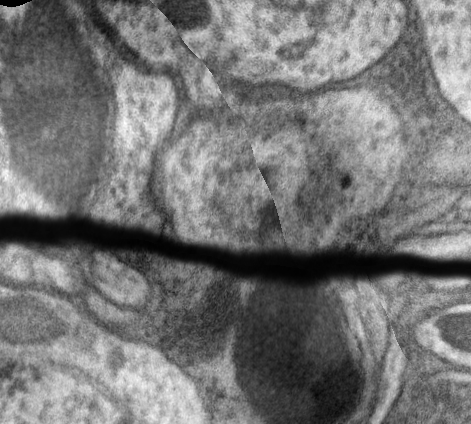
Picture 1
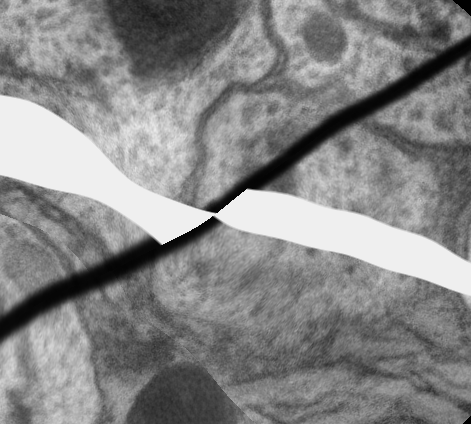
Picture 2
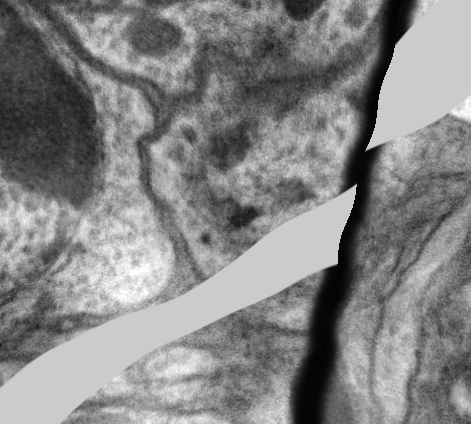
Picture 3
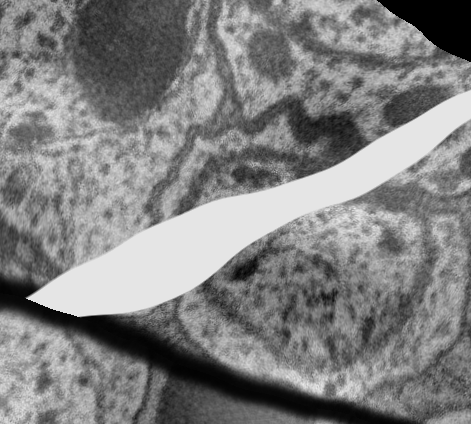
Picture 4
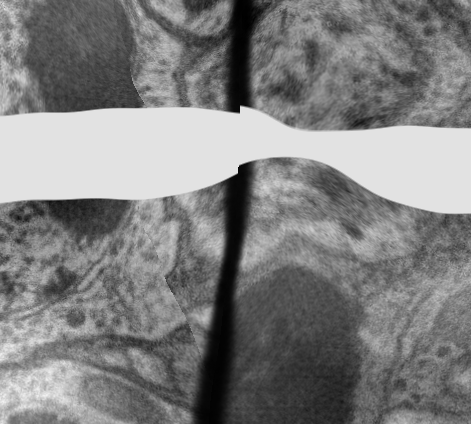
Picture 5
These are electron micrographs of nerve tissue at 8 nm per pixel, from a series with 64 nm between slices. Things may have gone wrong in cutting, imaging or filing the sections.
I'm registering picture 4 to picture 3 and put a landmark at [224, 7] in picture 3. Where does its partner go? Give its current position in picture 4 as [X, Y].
[338, 81]

